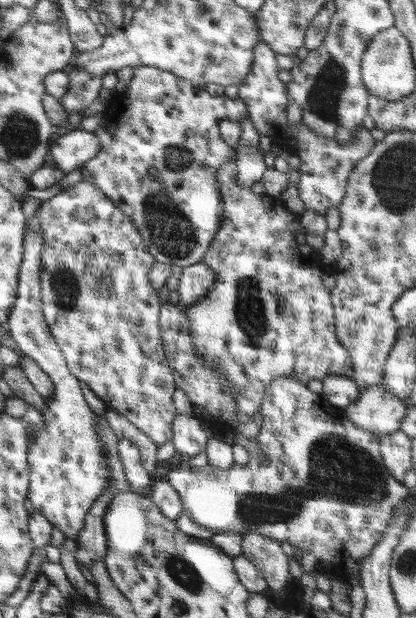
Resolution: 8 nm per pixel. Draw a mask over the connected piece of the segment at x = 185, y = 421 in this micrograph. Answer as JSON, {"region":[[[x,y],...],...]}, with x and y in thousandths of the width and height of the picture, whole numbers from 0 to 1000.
{"region":[[[425,670],[413,684],[413,714],[438,736],[464,739],[493,730],[495,717],[512,701],[466,672]]]}

